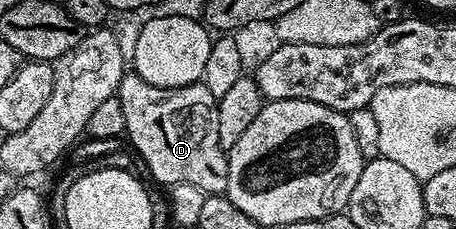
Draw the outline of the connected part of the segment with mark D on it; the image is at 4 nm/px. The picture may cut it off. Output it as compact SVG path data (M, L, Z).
M136 73L124 74L119 82L117 98L121 101L121 109L125 112L126 138L131 138L135 151L147 162L147 171L159 183L188 183L197 185L197 189L209 195L221 195L226 192L229 181L229 165L227 151L219 144L217 133L217 109L219 100L209 93L203 82L187 84L184 87L161 88L150 84Z

